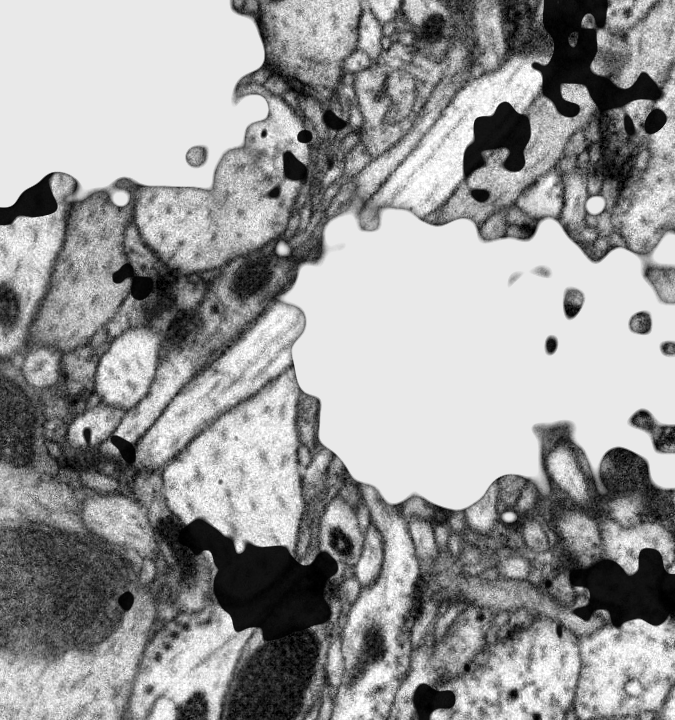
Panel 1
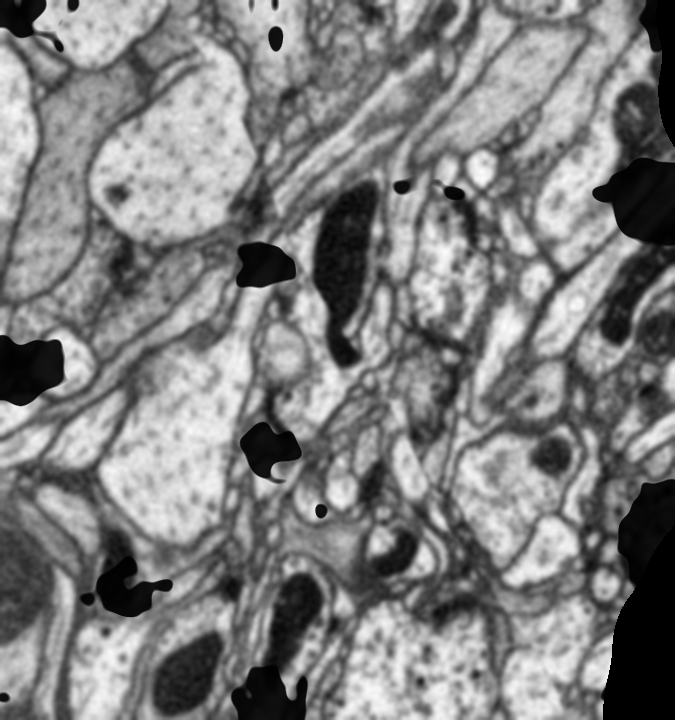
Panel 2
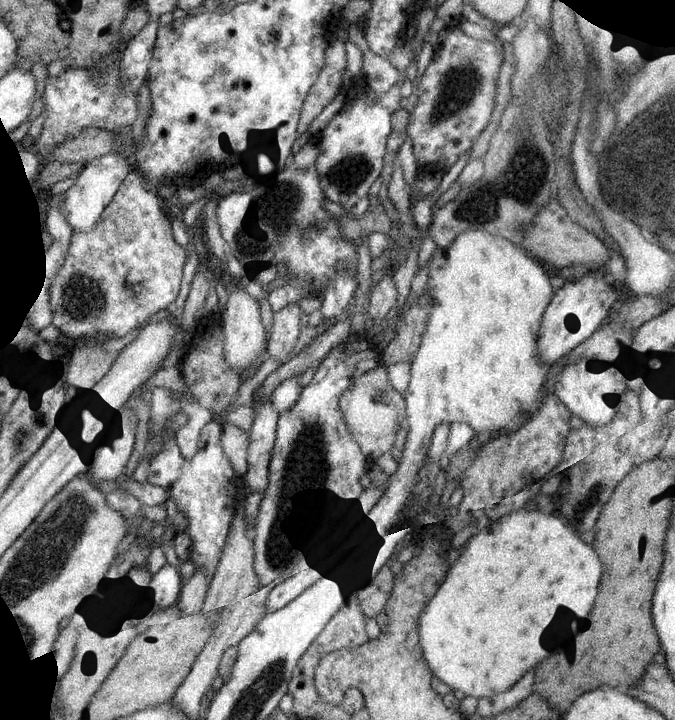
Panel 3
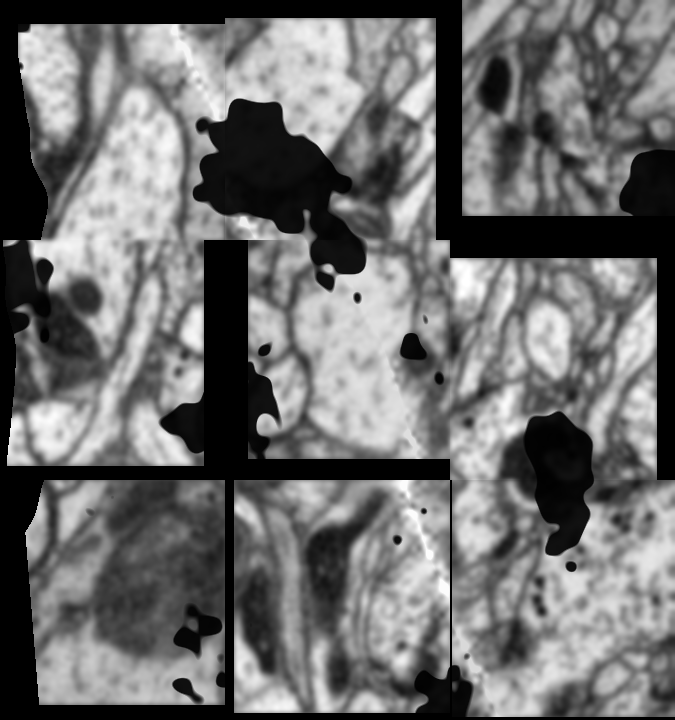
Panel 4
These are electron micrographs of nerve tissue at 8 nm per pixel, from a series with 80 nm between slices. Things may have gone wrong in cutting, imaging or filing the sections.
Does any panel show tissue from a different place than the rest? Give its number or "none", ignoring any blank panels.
none

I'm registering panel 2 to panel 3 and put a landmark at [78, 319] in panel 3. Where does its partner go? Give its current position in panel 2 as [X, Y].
[558, 434]

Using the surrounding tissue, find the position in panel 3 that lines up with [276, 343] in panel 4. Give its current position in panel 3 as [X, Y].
[568, 363]

